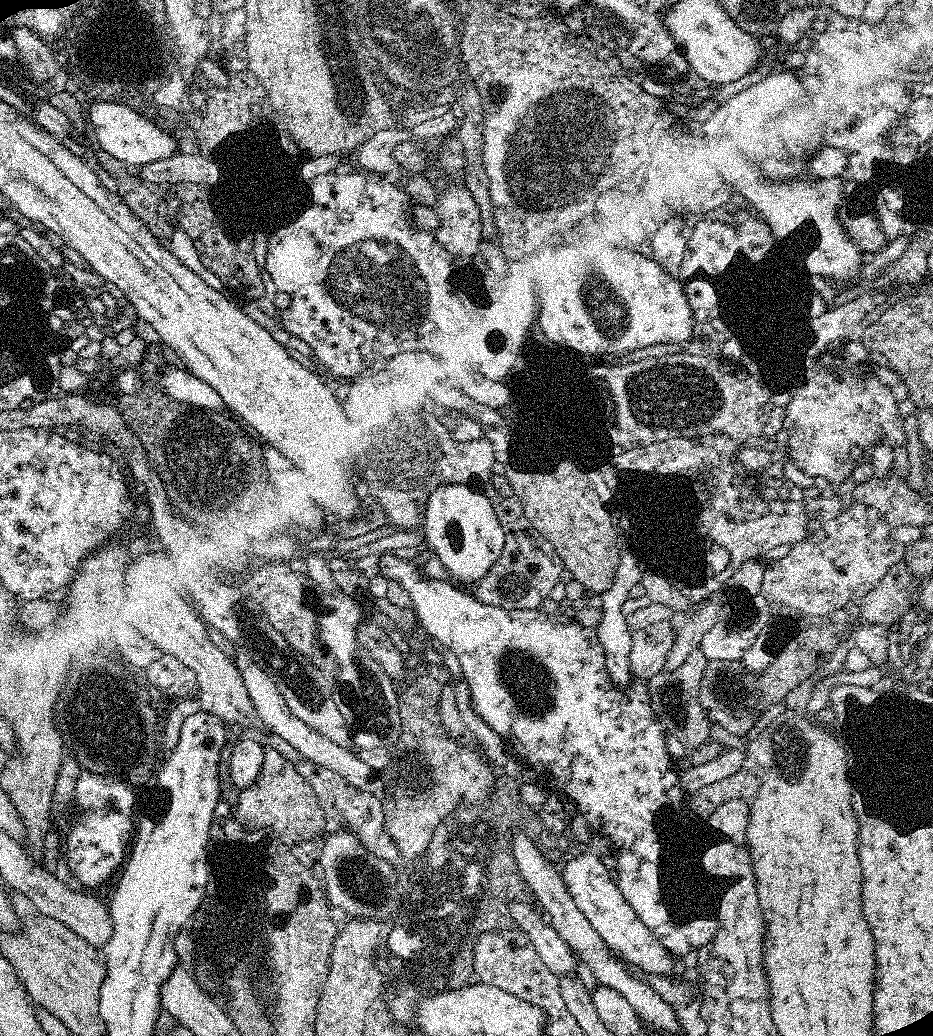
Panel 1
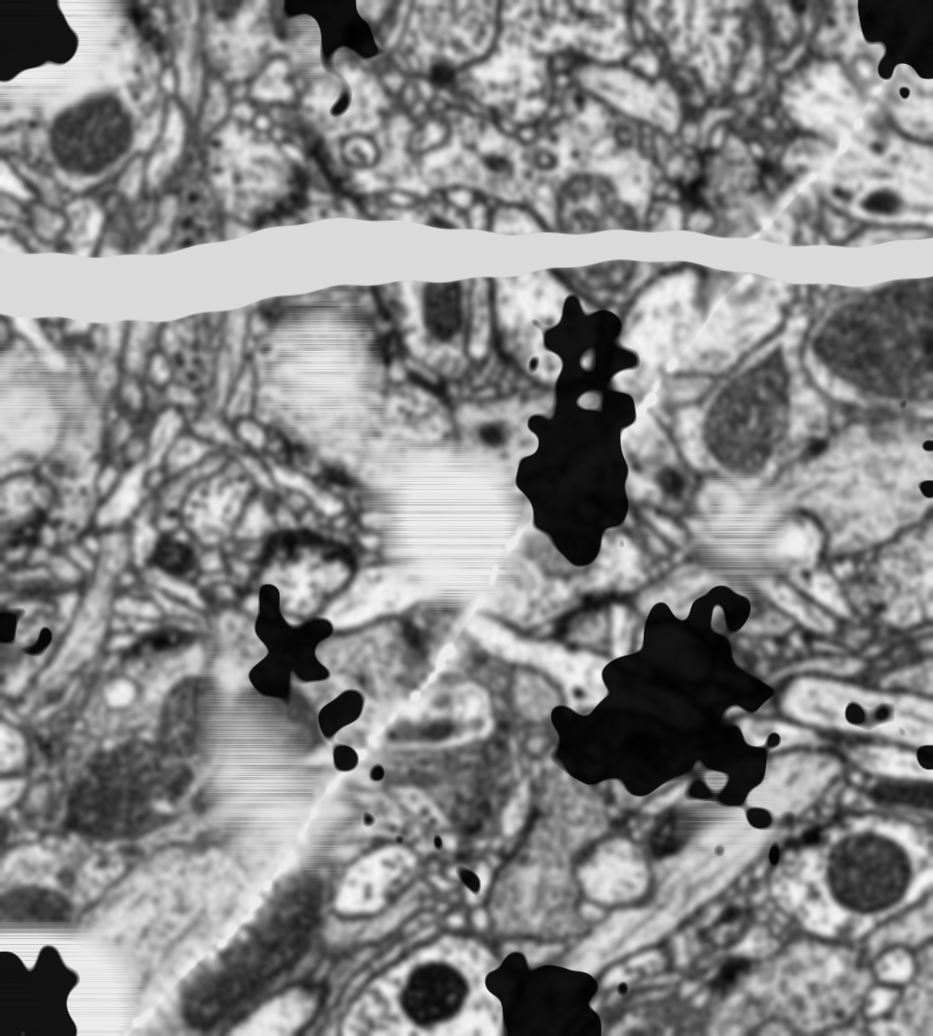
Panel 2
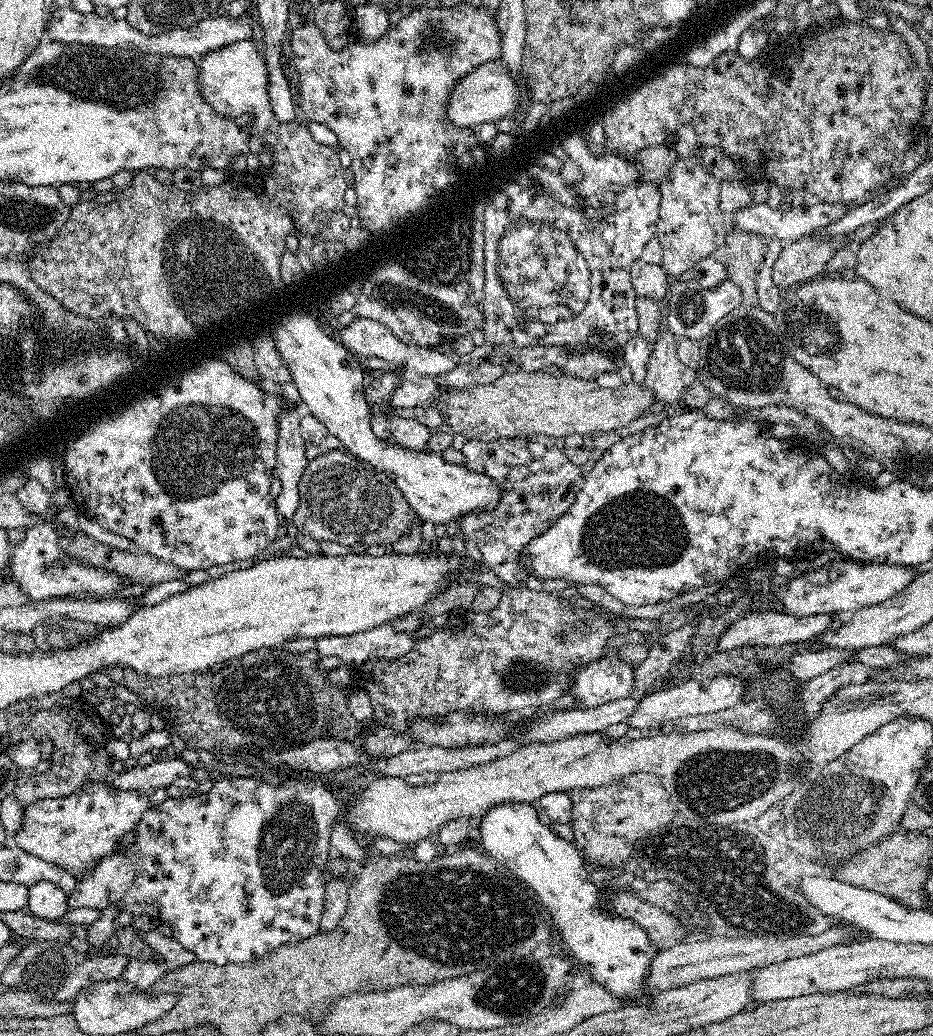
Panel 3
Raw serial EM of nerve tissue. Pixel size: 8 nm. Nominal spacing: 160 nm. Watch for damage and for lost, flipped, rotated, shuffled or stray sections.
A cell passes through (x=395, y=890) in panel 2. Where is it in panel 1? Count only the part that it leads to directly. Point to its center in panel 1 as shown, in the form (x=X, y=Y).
(x=244, y=763)

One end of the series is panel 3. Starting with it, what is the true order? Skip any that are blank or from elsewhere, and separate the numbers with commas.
3, 1, 2

